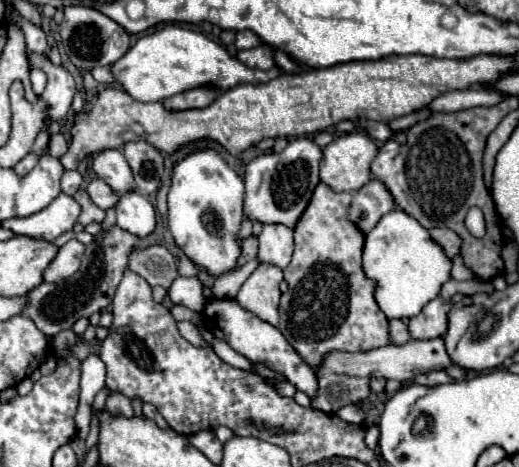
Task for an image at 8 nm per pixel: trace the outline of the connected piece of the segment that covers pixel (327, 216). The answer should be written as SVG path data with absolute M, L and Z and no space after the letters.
M317 184L309 206L295 226L293 260L283 270L291 290L291 304L281 310L277 328L313 370L333 350L369 352L389 344L387 316L373 298L373 280L361 270L365 236L347 220L349 202L349 192L333 192L325 184Z

